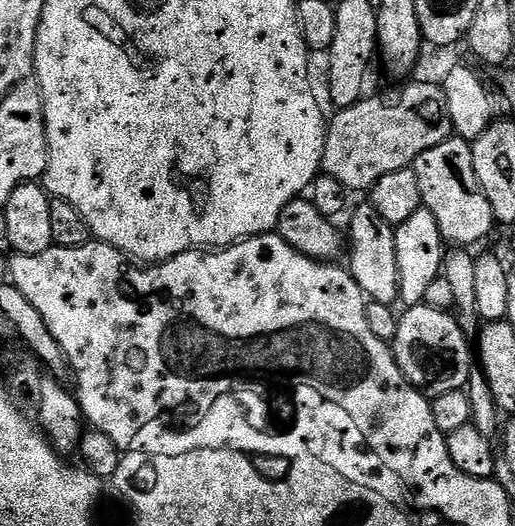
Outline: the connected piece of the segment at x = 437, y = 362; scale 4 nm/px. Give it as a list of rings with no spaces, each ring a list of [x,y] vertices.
[[[418,304],[403,310],[398,335],[390,343],[402,375],[429,398],[464,389],[474,368],[474,349],[451,312]]]

